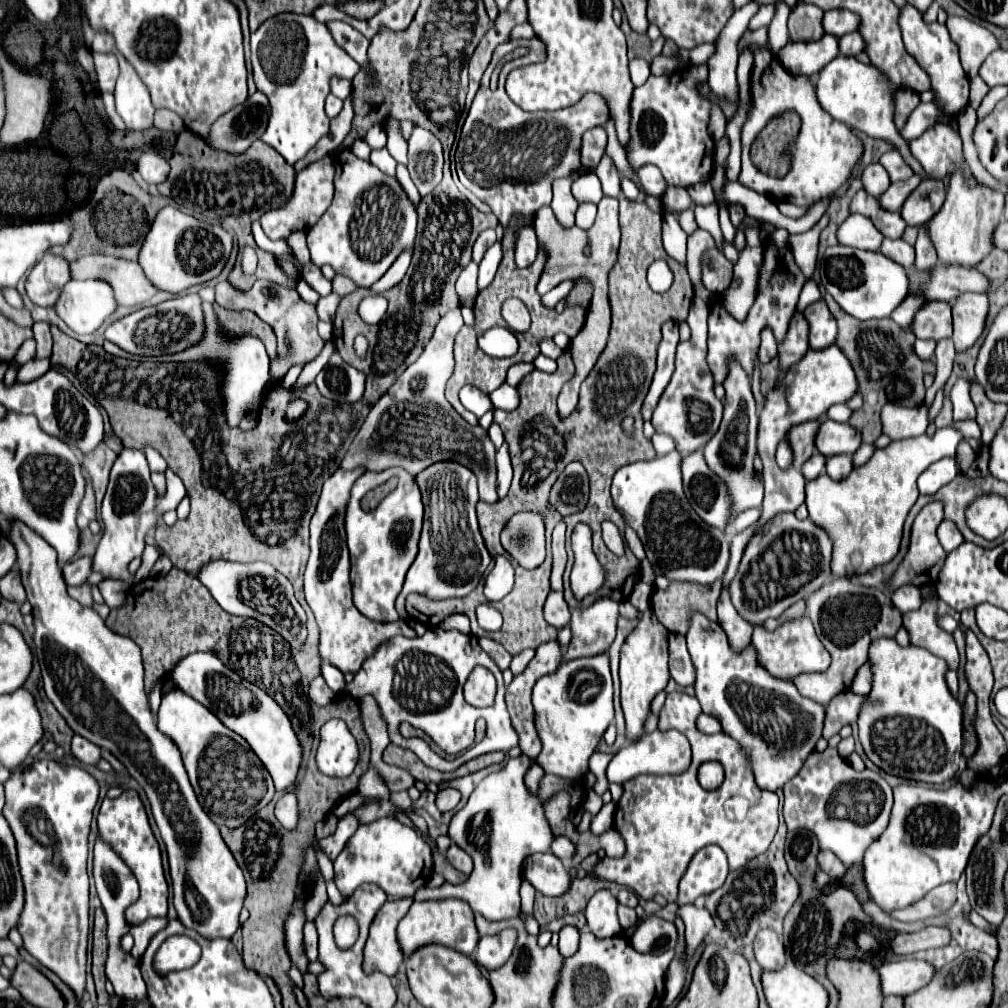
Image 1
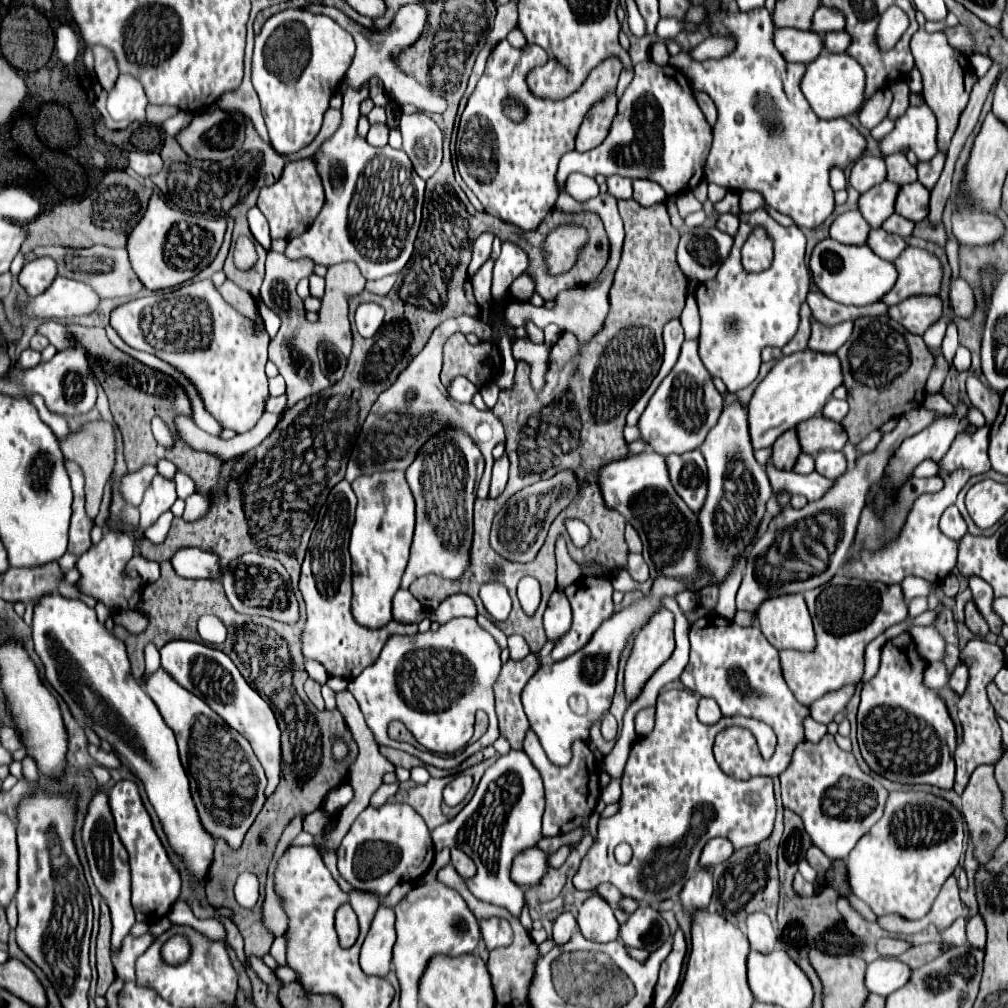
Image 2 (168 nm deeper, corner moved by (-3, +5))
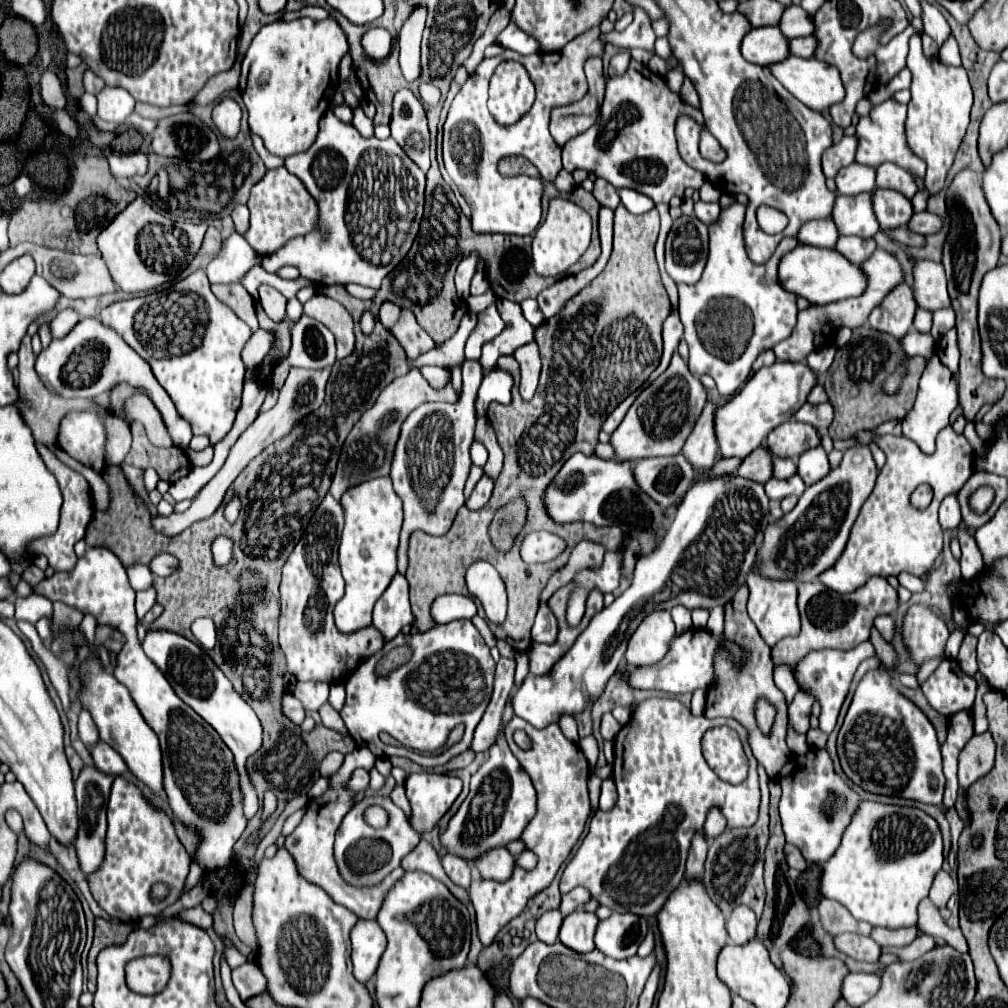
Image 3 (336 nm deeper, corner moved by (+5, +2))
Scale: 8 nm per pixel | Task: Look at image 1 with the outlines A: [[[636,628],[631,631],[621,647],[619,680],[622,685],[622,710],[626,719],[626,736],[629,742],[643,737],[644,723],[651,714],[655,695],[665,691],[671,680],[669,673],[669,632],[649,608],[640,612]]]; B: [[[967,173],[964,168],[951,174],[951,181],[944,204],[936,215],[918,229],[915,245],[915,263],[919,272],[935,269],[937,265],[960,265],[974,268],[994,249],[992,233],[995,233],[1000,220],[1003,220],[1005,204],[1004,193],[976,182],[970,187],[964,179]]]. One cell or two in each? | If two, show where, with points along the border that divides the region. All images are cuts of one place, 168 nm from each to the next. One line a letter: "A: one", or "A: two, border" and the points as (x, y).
A: one
B: two, border (927, 224), (928, 235), (935, 248), (939, 263)

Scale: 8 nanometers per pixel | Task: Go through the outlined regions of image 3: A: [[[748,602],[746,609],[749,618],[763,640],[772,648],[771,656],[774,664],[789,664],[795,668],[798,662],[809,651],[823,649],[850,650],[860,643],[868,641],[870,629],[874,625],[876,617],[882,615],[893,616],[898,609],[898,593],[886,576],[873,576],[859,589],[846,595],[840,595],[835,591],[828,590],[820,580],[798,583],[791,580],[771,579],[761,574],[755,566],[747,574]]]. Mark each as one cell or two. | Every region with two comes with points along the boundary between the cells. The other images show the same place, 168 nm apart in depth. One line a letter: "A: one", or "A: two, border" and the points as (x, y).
A: two, border (798, 584), (797, 609), (799, 612), (800, 628), (796, 634), (784, 636), (771, 647)

